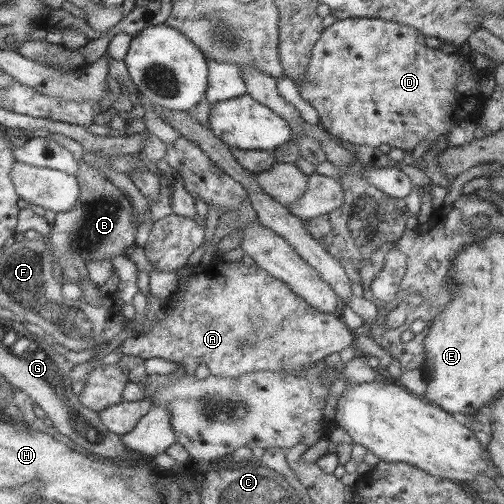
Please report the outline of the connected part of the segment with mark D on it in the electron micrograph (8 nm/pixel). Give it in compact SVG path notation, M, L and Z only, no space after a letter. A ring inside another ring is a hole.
M348 18L323 29L313 45L307 72L295 87L301 99L315 109L325 132L351 144L371 148L388 144L409 152L421 140L429 140L431 146L441 137L448 139L455 123L476 117L485 97L479 92L481 73L471 68L468 52L449 54L427 47L424 33L416 28L381 19Z

